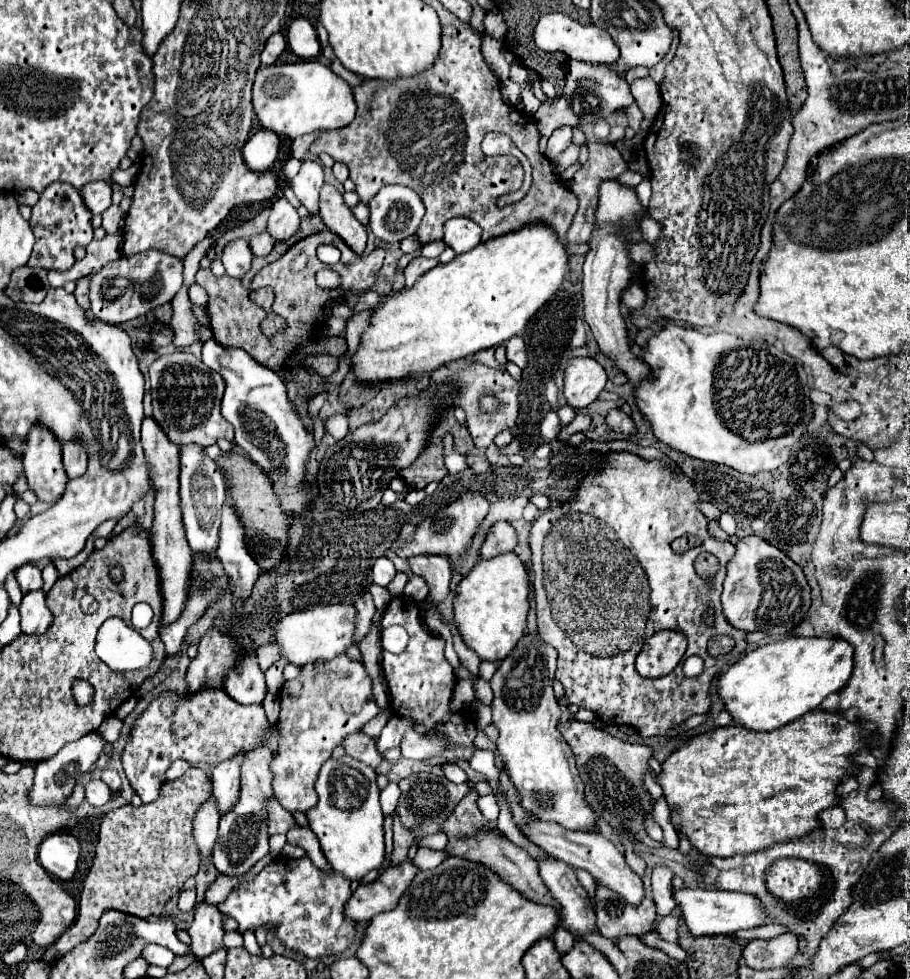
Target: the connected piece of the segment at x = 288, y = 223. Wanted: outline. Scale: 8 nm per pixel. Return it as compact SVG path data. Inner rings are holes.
M278 198L272 204L272 214L268 218L268 232L274 236L276 242L290 238L300 226L300 216L298 210L286 200Z

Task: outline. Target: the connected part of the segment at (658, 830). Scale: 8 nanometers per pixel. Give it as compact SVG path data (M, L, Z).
M647 814L646 818L646 833L652 840L656 840L656 842L660 842L662 844L663 831L662 828L654 821L653 816L651 814Z

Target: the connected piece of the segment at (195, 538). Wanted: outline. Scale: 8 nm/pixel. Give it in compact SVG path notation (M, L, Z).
M200 444L180 446L180 506L184 516L186 538L194 552L216 550L222 502L224 502L224 480L216 460L212 460L204 452L204 446Z

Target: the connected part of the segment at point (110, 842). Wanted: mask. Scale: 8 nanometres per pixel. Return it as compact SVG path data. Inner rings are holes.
M168 788L160 792L160 800L142 804L140 808L126 804L108 812L102 818L98 832L98 852L92 868L84 880L82 906L74 924L52 944L44 960L52 962L64 952L72 950L80 940L86 940L96 930L96 918L104 908L128 912L132 916L148 918L160 916L166 904L180 892L184 882L196 874L196 848L192 848L192 812L210 790L184 790Z

